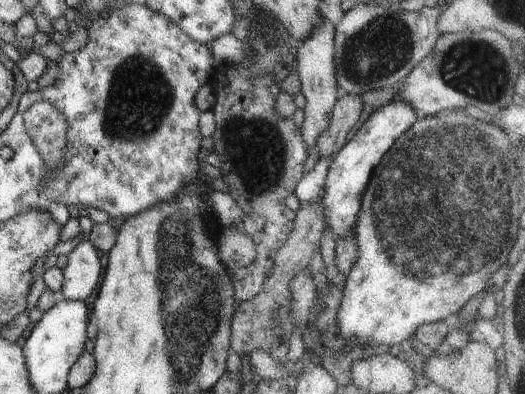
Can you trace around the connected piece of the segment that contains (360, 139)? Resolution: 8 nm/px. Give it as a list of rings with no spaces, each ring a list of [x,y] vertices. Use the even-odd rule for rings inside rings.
[[[399,97],[394,98],[374,111],[360,126],[352,140],[336,153],[336,158],[332,160],[324,179],[322,206],[324,206],[326,227],[330,232],[334,232],[338,239],[348,238],[354,233],[361,198],[372,172],[398,137],[417,121],[416,116],[416,108],[412,108],[412,104],[406,104]]]

